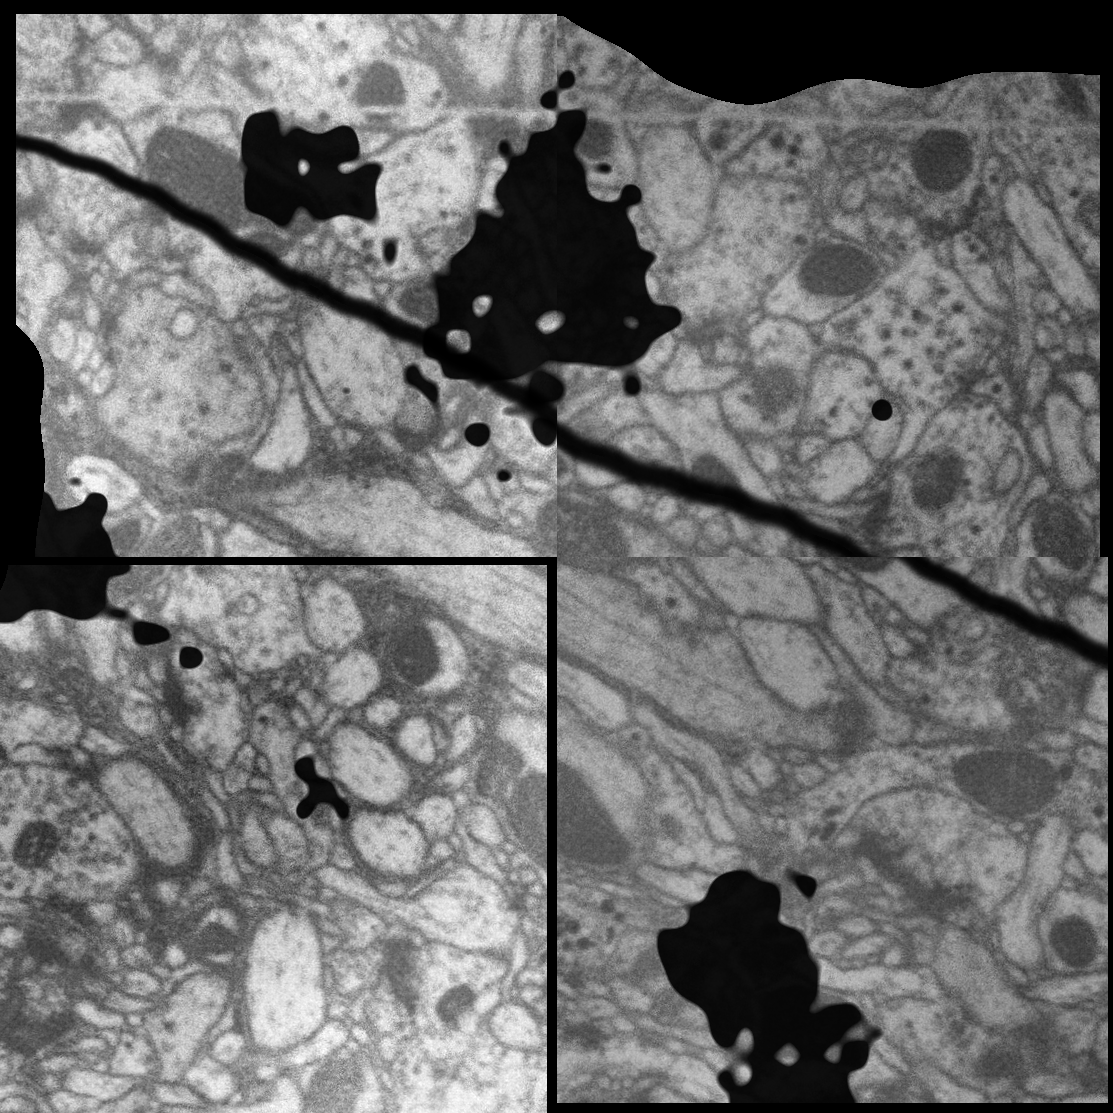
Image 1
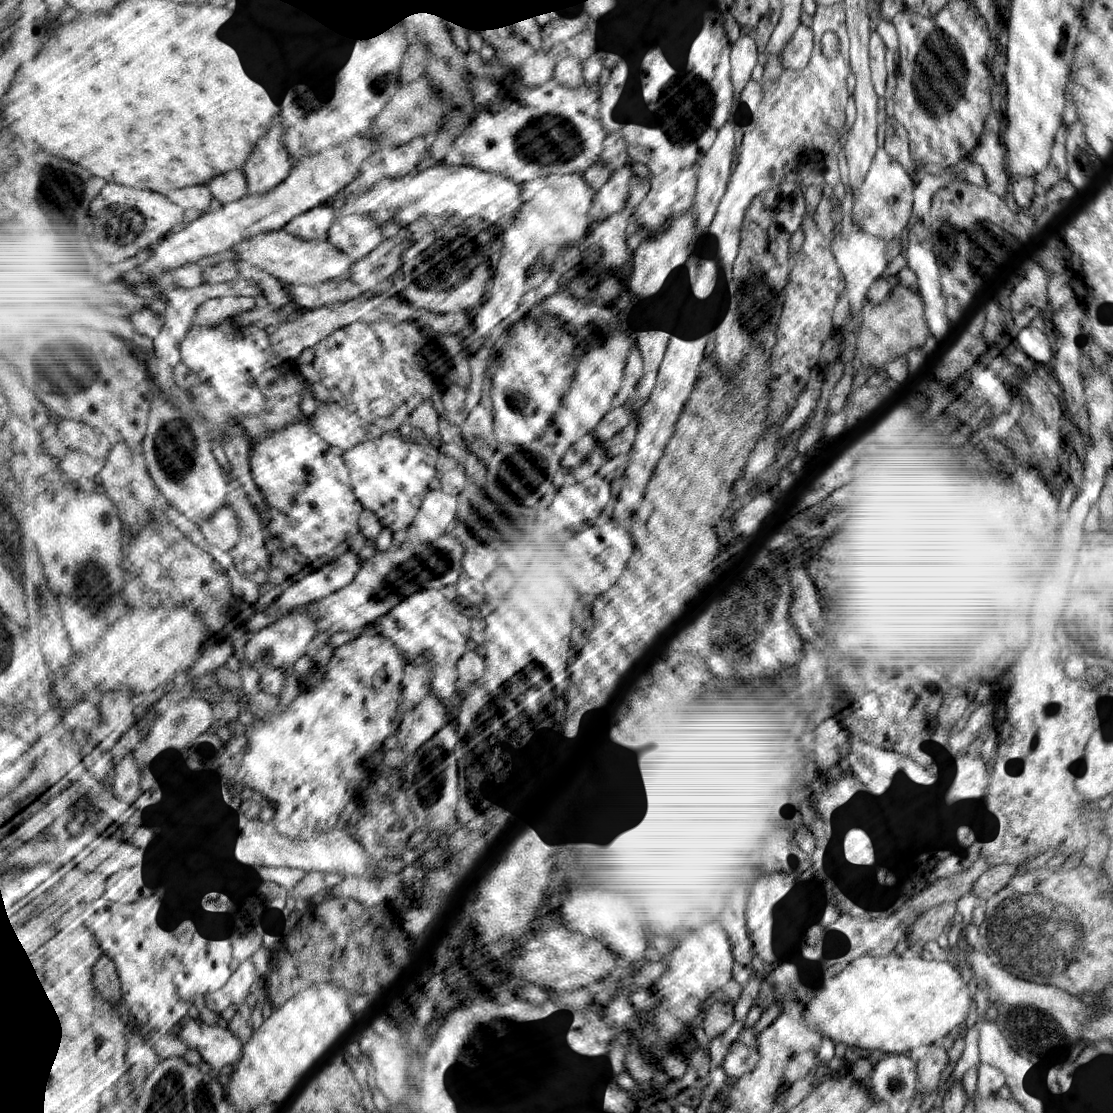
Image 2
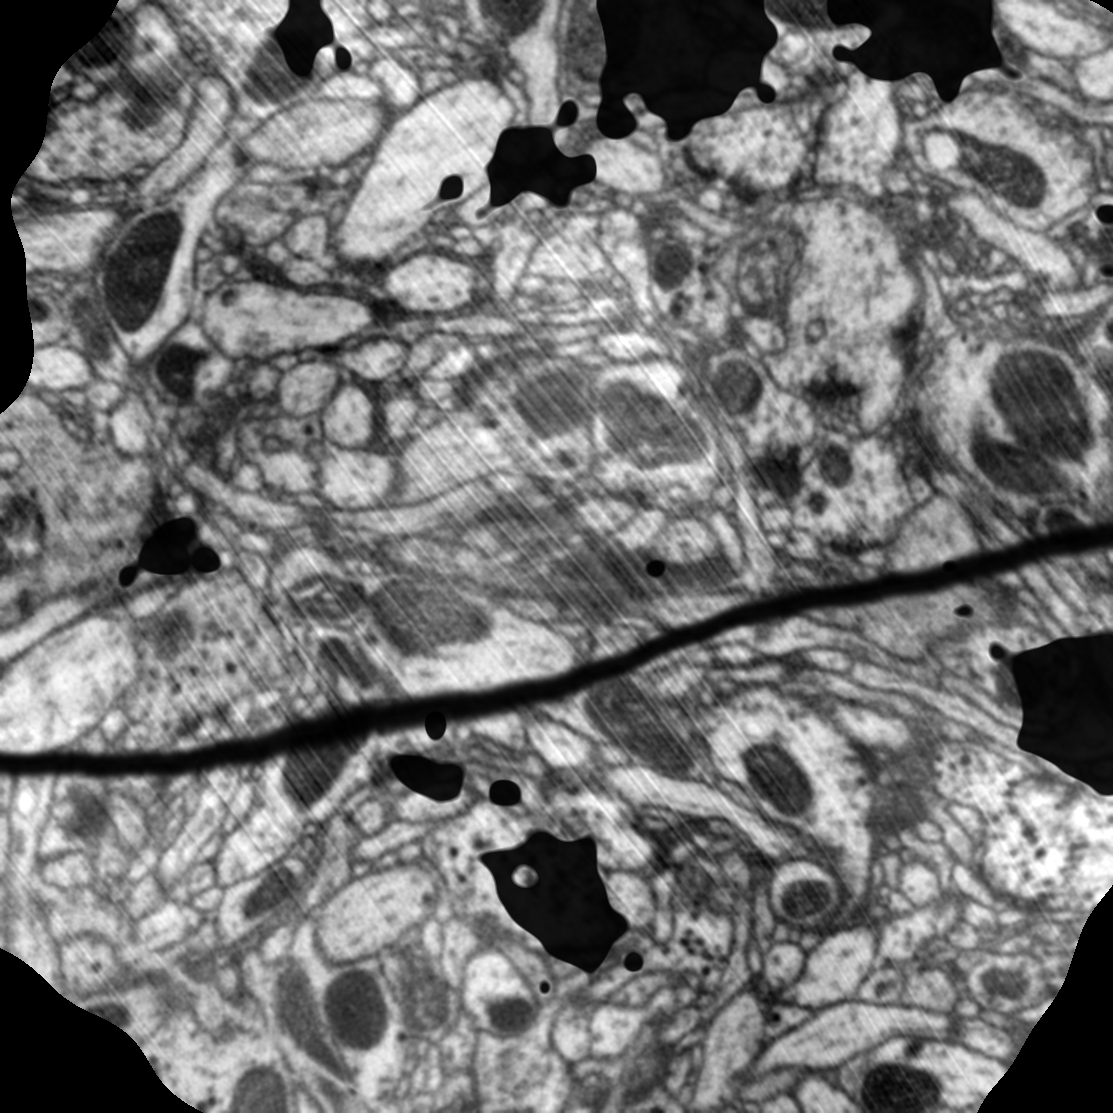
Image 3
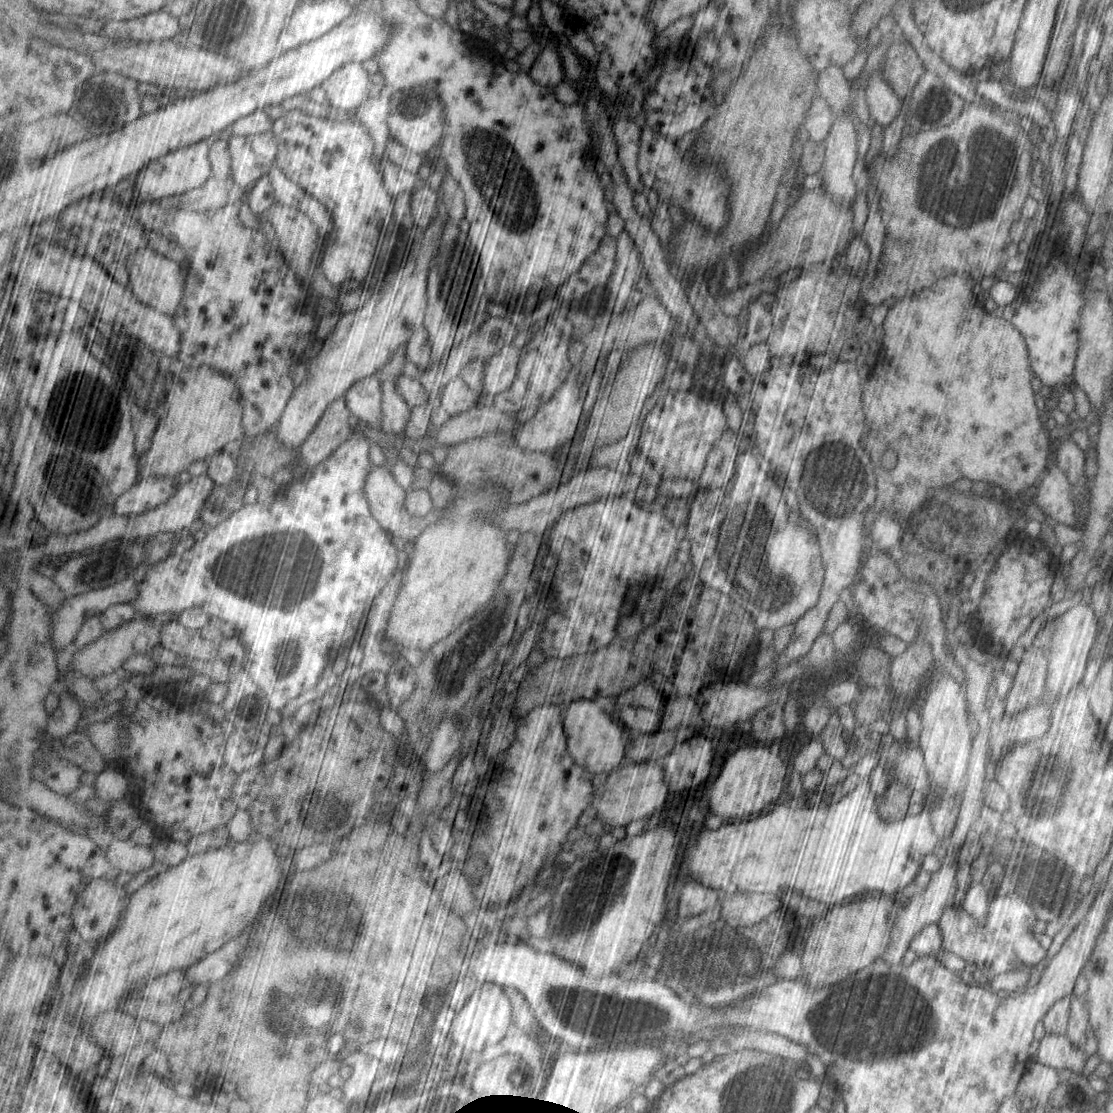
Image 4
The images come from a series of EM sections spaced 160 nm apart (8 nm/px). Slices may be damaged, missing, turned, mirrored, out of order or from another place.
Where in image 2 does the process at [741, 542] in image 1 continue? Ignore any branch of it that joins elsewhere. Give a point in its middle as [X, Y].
[481, 561]

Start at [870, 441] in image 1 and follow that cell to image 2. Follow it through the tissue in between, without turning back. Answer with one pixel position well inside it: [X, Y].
[340, 429]

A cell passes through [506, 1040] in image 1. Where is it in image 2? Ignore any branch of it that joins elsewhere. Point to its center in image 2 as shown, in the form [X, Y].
[963, 784]

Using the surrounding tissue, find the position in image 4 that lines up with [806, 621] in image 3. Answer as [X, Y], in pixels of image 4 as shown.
[647, 261]

